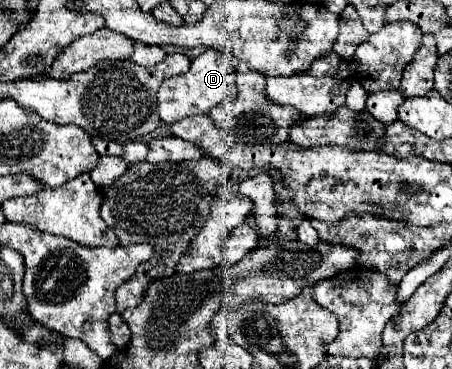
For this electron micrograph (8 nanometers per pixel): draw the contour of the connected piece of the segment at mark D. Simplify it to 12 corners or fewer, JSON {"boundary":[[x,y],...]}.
{"boundary":[[217,49],[169,77],[157,95],[161,121],[205,115],[235,99],[233,65]]}

